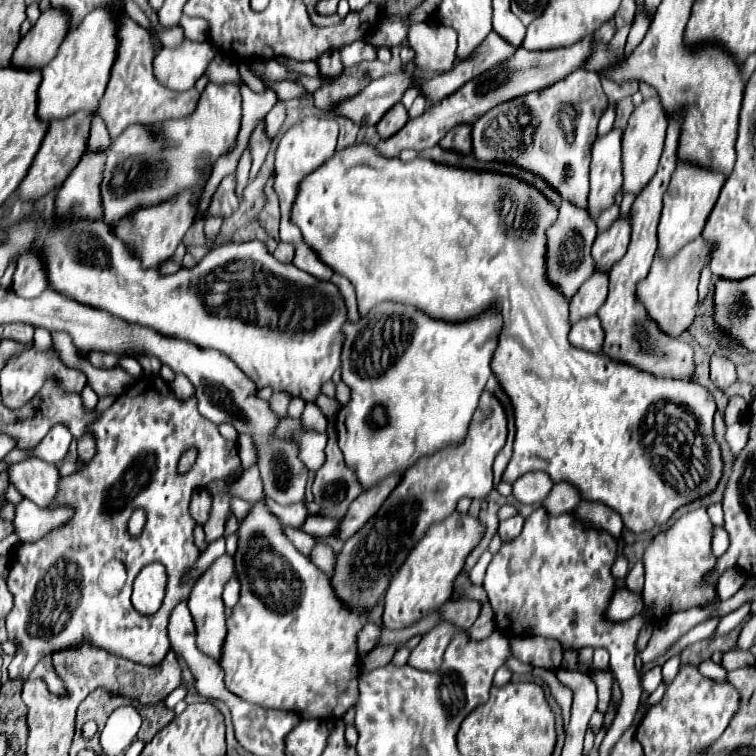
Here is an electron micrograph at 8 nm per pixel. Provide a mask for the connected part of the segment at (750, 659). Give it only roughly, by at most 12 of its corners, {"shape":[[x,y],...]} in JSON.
{"shape":[[733,647],[723,653],[721,663],[727,671],[755,665],[749,651]]}

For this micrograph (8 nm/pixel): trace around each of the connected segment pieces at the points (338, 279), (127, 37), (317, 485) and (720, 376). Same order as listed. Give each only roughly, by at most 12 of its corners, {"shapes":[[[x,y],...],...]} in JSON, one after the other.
{"shapes":[[[337,273],[330,281],[339,287],[348,309],[348,319],[357,322],[358,313],[353,285]],[[119,13],[119,51],[99,103],[111,139],[141,123],[159,133],[195,111],[199,91],[153,75],[159,49]],[[337,439],[311,491],[325,517],[341,519],[363,487]],[[711,357],[711,381],[725,389],[737,379],[735,363]]]}

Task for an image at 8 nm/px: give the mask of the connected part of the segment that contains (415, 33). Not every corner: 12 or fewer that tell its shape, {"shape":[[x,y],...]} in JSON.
{"shape":[[429,22],[409,25],[417,53],[409,69],[447,73],[457,61],[457,33]]}

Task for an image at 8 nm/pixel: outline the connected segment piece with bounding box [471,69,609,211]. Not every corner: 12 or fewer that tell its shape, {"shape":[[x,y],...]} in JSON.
{"shape":[[595,71],[471,125],[477,161],[519,165],[587,211],[607,107]]}

